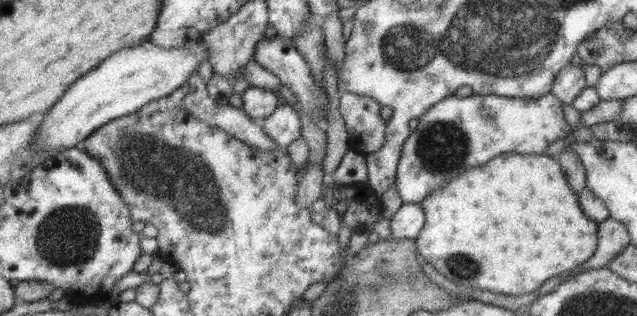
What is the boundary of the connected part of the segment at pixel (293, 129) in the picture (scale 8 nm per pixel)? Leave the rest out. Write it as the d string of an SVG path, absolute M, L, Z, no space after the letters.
M283 102L278 103L264 119L259 121L259 124L262 132L281 149L300 137L298 114L295 109Z

